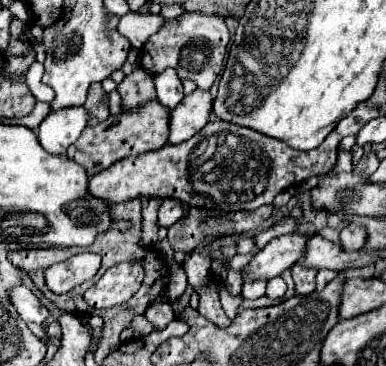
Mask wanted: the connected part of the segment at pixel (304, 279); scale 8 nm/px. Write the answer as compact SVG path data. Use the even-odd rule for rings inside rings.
M293 266L291 274L293 274L293 280L295 280L295 294L297 296L305 296L305 294L315 290L315 274L317 274L317 270Z

